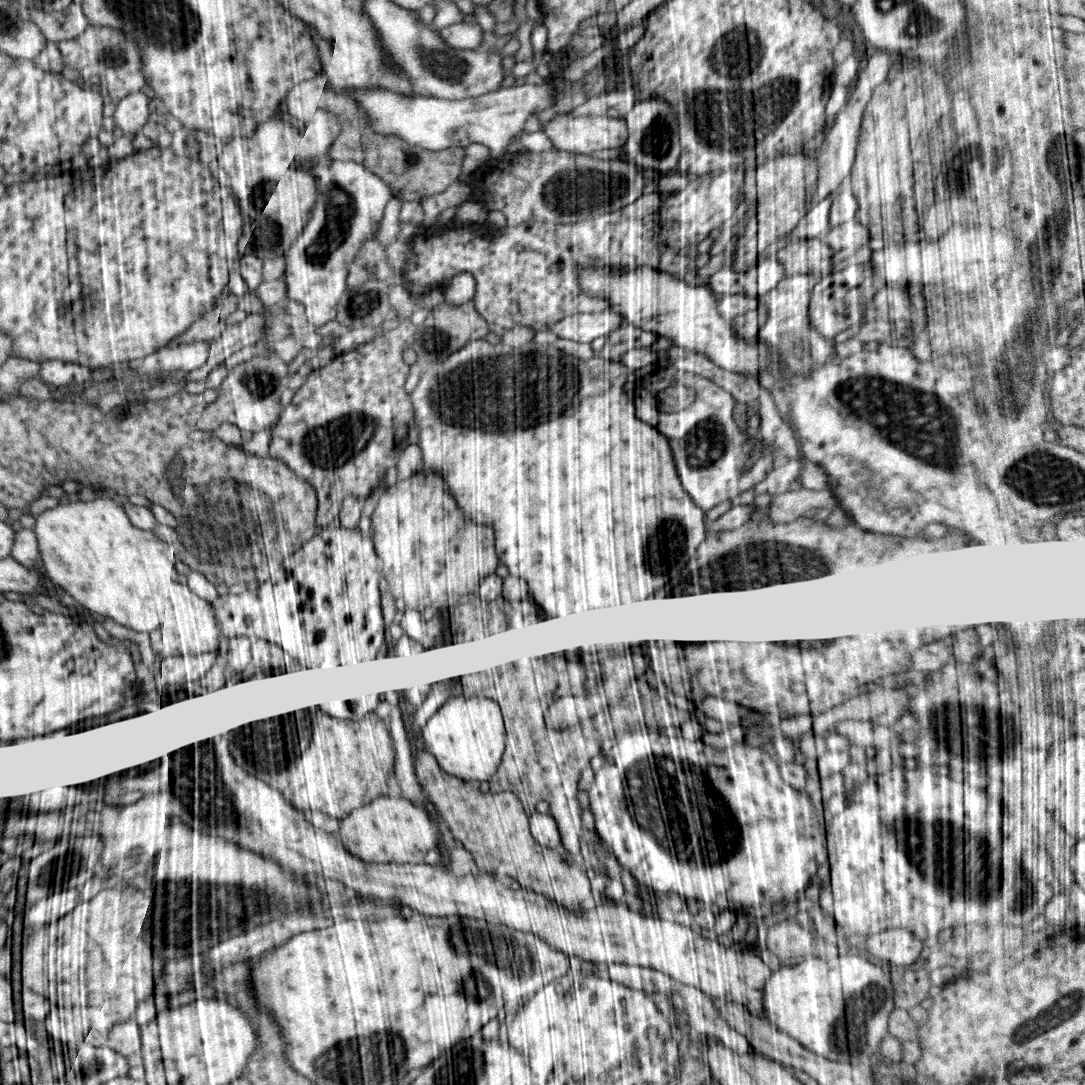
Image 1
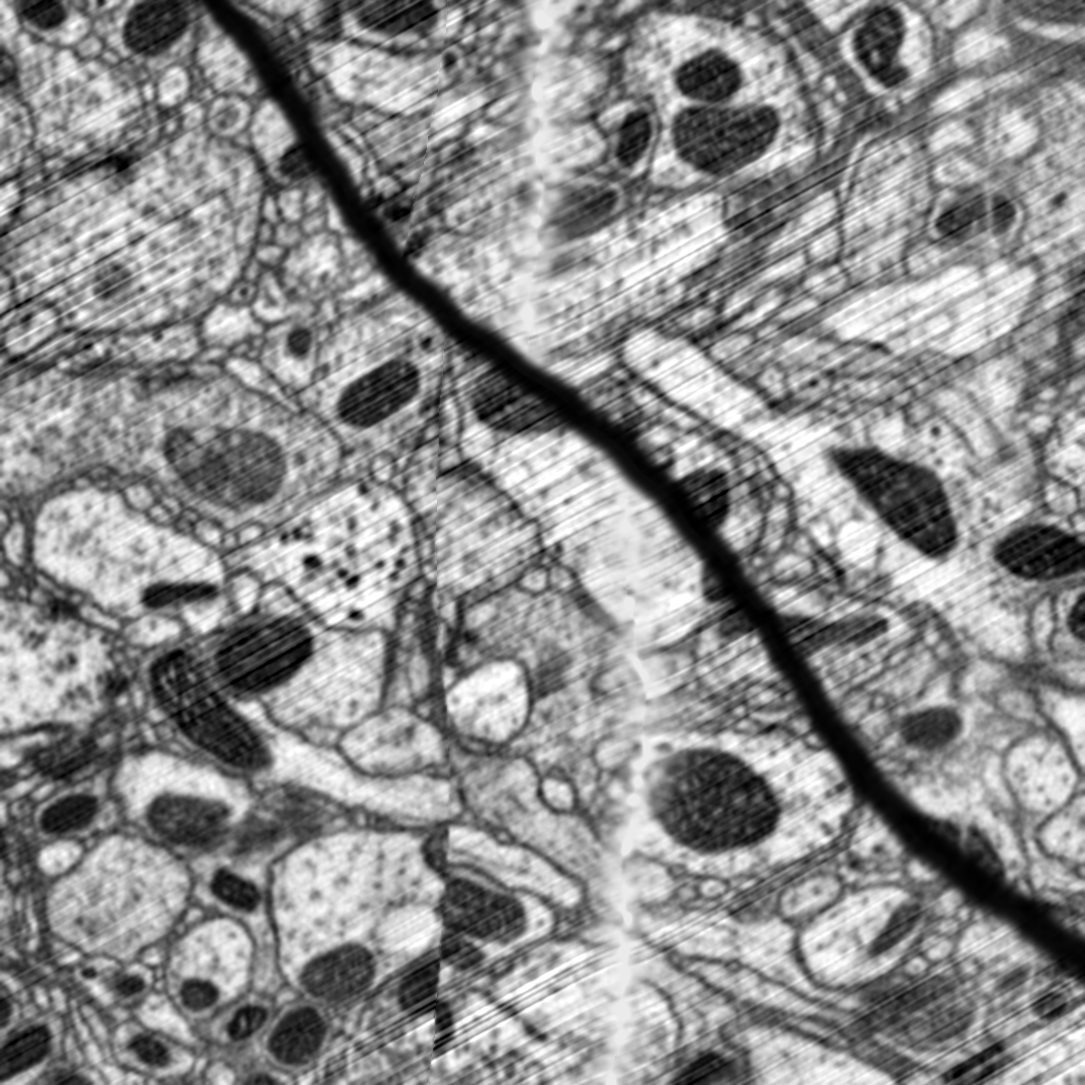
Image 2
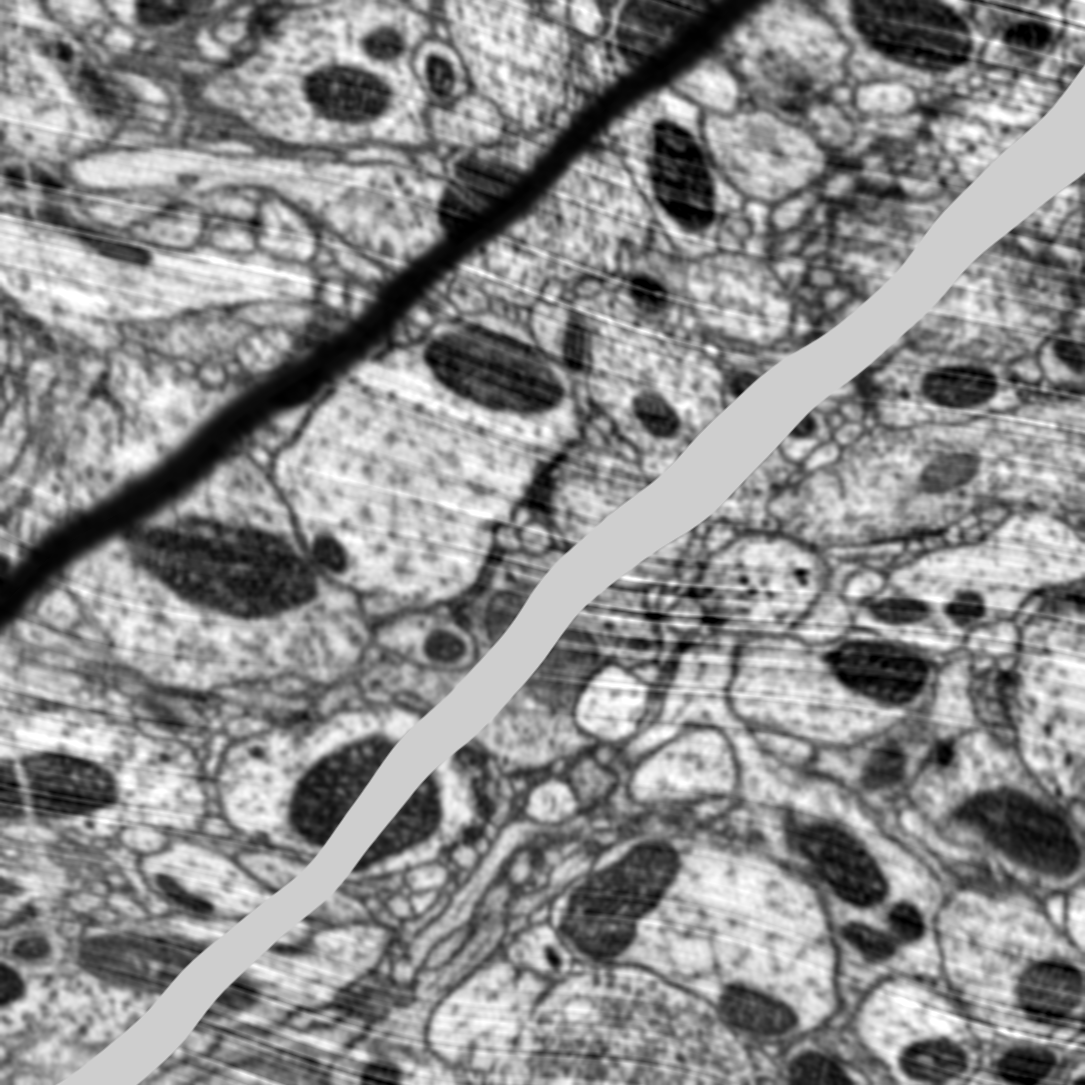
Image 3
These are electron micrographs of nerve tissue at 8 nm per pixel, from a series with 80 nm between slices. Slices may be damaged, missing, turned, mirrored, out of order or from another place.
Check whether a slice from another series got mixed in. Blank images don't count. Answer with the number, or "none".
none

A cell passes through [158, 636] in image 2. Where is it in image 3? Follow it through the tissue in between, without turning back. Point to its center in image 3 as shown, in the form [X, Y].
[1000, 639]

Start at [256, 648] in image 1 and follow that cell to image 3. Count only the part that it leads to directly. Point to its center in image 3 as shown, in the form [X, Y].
[828, 621]

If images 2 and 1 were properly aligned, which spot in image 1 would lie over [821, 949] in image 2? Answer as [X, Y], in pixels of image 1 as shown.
[804, 1002]

